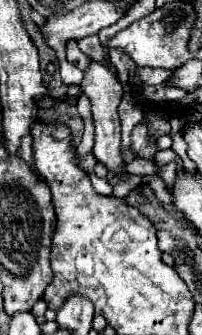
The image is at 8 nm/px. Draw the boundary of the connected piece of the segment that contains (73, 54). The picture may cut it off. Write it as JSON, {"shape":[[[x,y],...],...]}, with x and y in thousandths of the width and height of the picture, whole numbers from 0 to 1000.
{"shape":[[[361,116],[332,128],[327,173],[351,188],[441,185],[441,173],[386,143],[381,119]]]}

